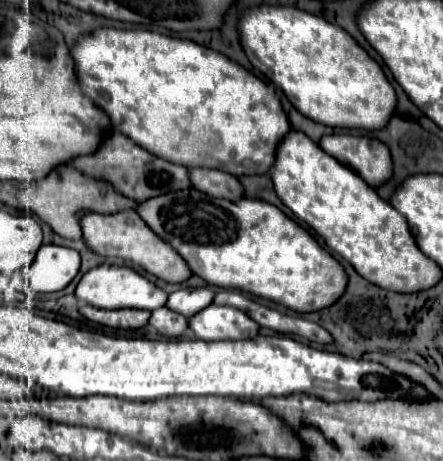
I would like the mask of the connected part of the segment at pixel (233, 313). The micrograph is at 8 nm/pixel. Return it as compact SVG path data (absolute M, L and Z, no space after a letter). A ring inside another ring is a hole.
M209 304L191 316L189 328L199 340L241 340L255 338L259 332L257 322L253 322L245 312L217 304Z

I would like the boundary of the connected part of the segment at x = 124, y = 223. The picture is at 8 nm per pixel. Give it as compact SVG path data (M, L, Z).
M121 210L115 214L99 214L99 212L87 212L79 220L81 232L83 232L83 242L85 246L107 258L123 258L127 262L133 262L141 268L145 268L149 274L165 280L165 282L183 282L191 276L189 266L185 260L161 238L149 230L149 226L137 216L135 210Z

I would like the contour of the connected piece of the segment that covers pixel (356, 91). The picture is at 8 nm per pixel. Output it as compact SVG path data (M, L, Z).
M261 4L261 6L253 6L253 8L247 8L241 18L239 18L239 42L243 46L243 52L247 54L249 62L259 70L263 72L277 88L283 90L283 94L289 98L289 102L307 118L315 120L315 122L321 122L325 126L337 126L337 128L365 128L365 130L377 130L377 128L383 128L385 122L393 116L393 110L395 110L395 104L397 104L397 98L395 98L395 90L393 86L387 82L381 66L339 26L323 20L321 16L315 16L315 14L309 14L305 10L299 10L299 8L293 8L293 6L269 6L269 4Z

